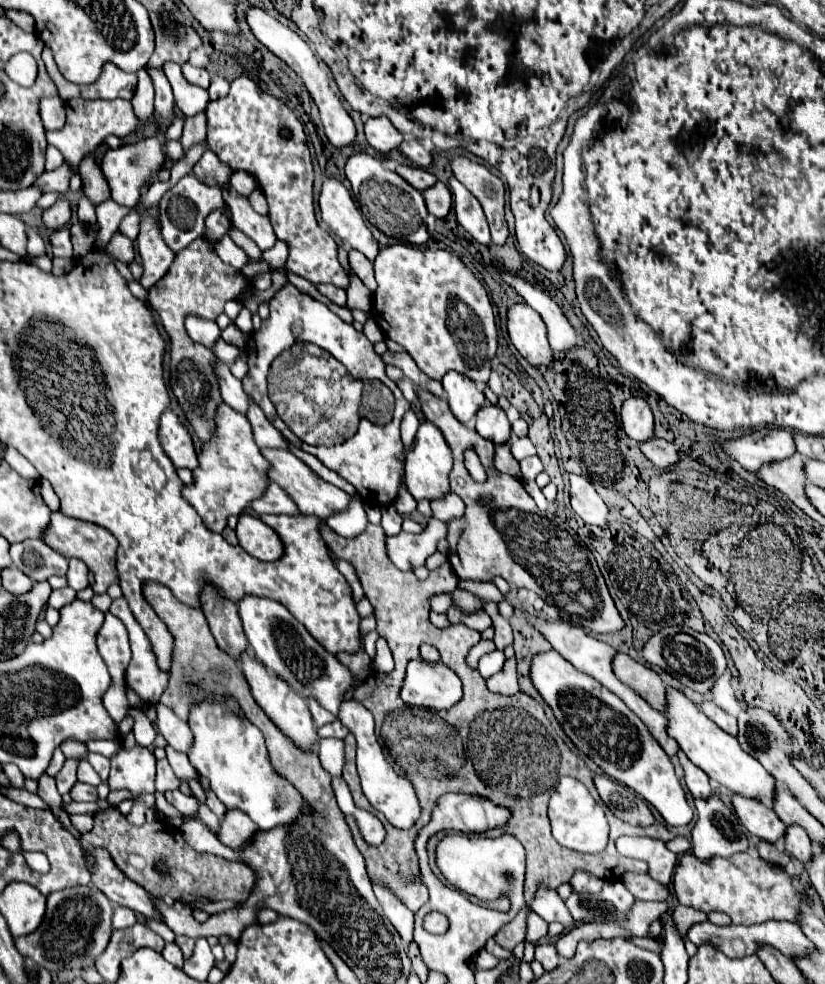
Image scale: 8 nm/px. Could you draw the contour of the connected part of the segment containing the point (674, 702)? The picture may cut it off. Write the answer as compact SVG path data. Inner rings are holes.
M677 689L667 691L667 721L669 721L669 735L679 743L681 751L697 765L701 767L711 779L715 779L719 785L727 787L735 795L743 795L749 799L757 799L765 805L773 803L775 797L775 779L771 773L765 771L765 767L755 761L755 757L749 757L739 745L739 741L719 729L705 713L701 713L683 693Z

